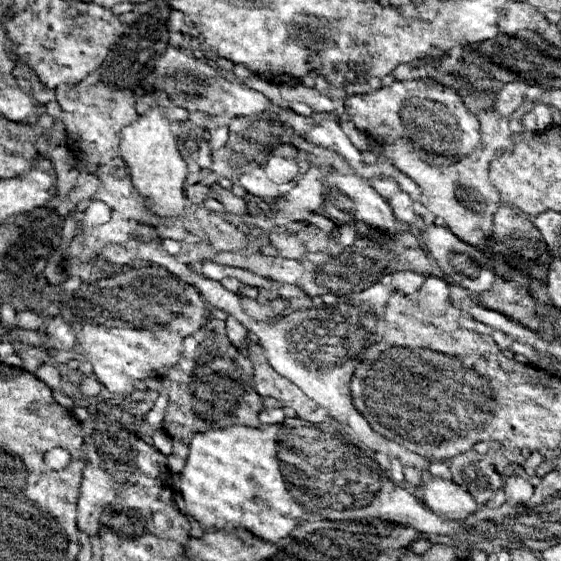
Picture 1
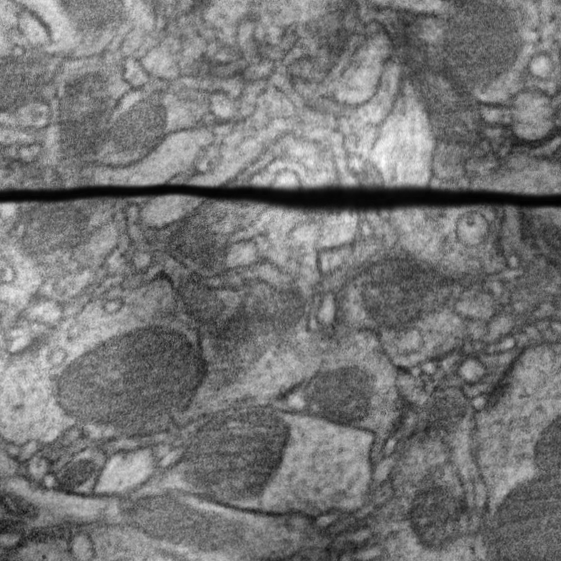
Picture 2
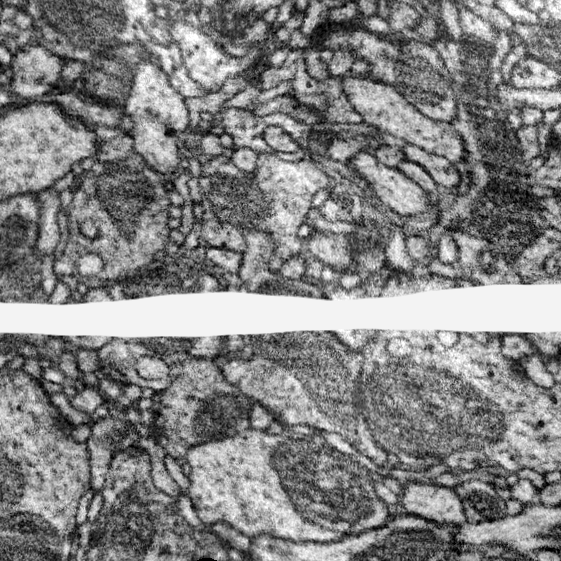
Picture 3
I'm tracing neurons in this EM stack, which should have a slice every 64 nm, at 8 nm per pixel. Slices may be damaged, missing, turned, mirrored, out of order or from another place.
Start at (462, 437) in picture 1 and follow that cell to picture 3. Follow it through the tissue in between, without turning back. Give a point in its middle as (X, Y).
(470, 405)

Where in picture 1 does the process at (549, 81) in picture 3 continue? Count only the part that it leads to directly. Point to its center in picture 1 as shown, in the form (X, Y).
(512, 96)

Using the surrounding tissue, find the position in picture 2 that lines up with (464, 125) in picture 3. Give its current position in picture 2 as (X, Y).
(97, 165)

